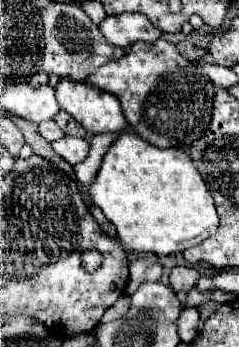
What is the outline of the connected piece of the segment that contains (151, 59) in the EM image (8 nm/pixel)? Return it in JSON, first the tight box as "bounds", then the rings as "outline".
{"bounds":[88,42,216,148],"outline":[[[136,42],[120,60],[108,62],[88,76],[88,82],[114,94],[132,130],[154,146],[170,148],[190,144],[202,138],[210,126],[216,86],[204,76],[204,70],[182,56],[172,42]]]}

